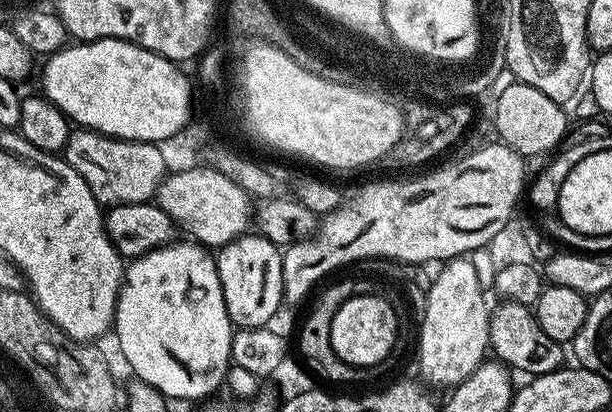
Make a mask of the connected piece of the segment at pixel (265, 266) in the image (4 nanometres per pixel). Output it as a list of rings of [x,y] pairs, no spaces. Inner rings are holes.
[[[248,232],[229,244],[218,247],[217,272],[221,280],[221,292],[225,296],[225,308],[236,327],[266,327],[284,305],[282,286],[282,253],[259,232]]]

